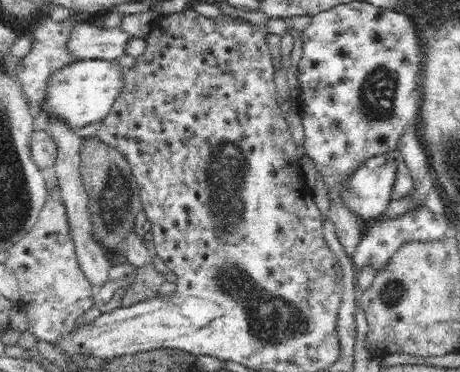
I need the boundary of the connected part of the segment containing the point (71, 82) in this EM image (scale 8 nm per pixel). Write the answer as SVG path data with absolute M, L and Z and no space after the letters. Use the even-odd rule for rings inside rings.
M86 59L72 62L70 66L56 70L46 86L46 98L40 102L36 111L44 111L47 115L54 113L56 117L66 121L73 129L87 124L100 123L112 110L112 104L124 90L123 67L114 60Z

